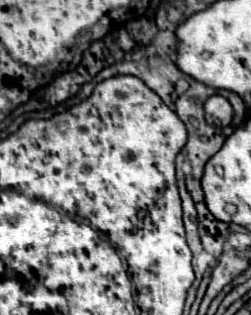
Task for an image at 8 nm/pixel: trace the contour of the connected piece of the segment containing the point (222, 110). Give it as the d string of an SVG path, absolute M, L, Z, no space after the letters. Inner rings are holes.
M215 94L205 102L205 120L209 126L225 128L231 124L231 118L233 118L233 106L229 104L227 98Z

